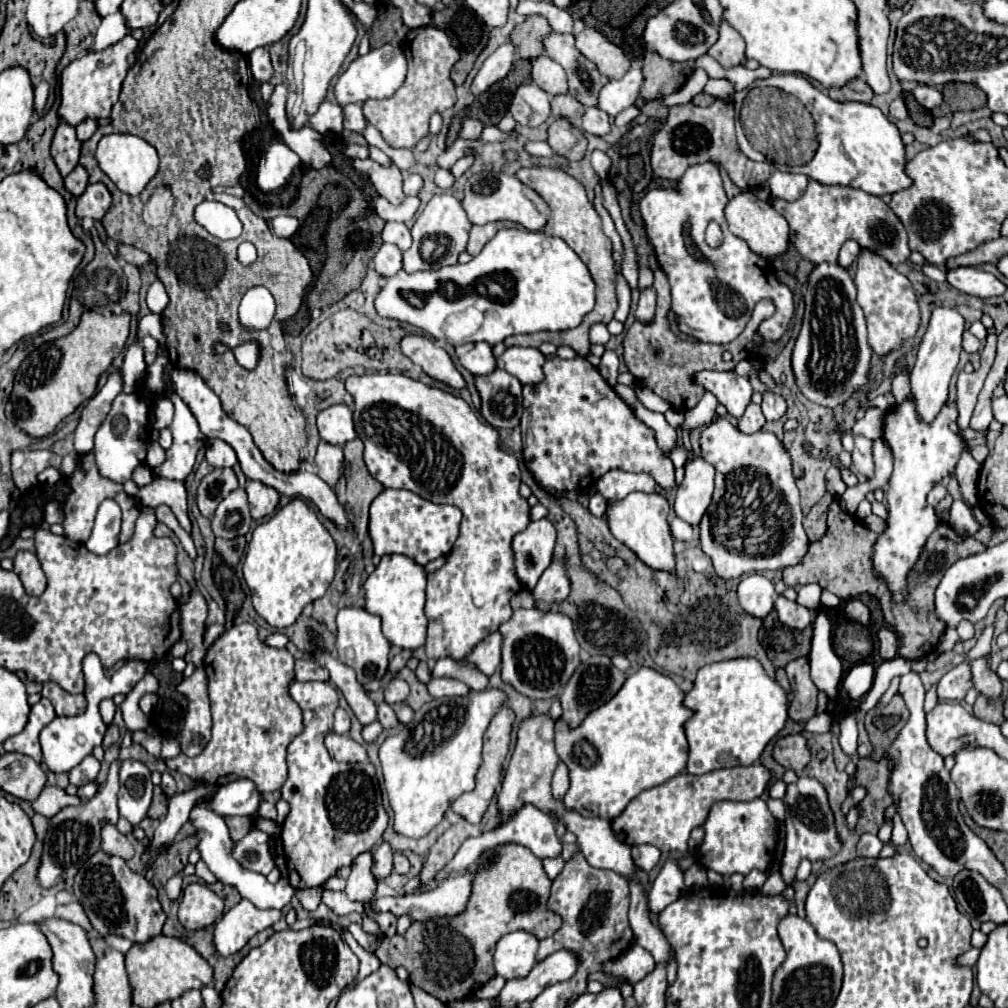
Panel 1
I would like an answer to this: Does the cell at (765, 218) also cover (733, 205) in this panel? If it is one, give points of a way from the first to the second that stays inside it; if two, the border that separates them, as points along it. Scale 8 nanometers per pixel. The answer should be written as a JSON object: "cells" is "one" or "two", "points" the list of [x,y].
{"cells":"one","points":[[749,206]]}

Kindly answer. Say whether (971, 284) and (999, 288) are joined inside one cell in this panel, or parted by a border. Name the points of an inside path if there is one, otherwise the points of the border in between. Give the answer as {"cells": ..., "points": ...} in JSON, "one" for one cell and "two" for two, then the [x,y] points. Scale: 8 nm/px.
{"cells":"one","points":[[985,285]]}

